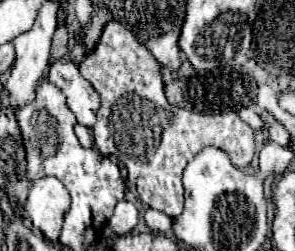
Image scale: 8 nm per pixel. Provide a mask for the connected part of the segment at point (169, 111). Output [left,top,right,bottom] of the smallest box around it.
[79,21,257,217]

